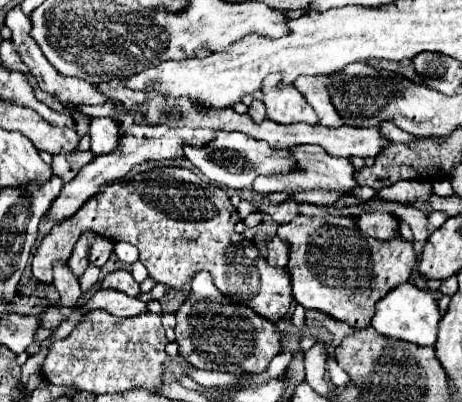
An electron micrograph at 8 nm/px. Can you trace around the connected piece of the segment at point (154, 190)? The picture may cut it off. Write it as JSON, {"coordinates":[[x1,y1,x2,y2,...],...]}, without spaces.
{"coordinates":[[158,167,148,173,140,173,130,181,118,181,118,183,106,187,104,193,98,193,92,199,88,199,80,207,80,211,76,211,76,215,72,215,70,219,66,219,64,223,56,225,56,227,52,227,52,231,40,241,36,255,32,259,34,277,42,283,52,283,52,261,56,261,56,259,66,261,70,257,78,237,84,231,92,231,96,235,110,239,112,243,126,241,126,243,132,243,134,247,138,247,140,263,148,269,150,277,156,283,164,283,174,289,182,289,182,285,190,277,194,277,198,271,210,271,210,275,214,277,214,285,224,295,234,299,236,303,252,307,258,315,262,315,274,323,278,319,286,317,286,313,290,309,290,301,292,301,288,273,284,269,270,267,264,257,258,257,258,259,244,257,244,237,238,235,234,229,240,221,236,207,228,205,228,203,216,207,210,201,210,187,202,189,200,185,194,185,194,183,178,183,178,181,192,181,192,179,194,179,194,173,190,169]]}

